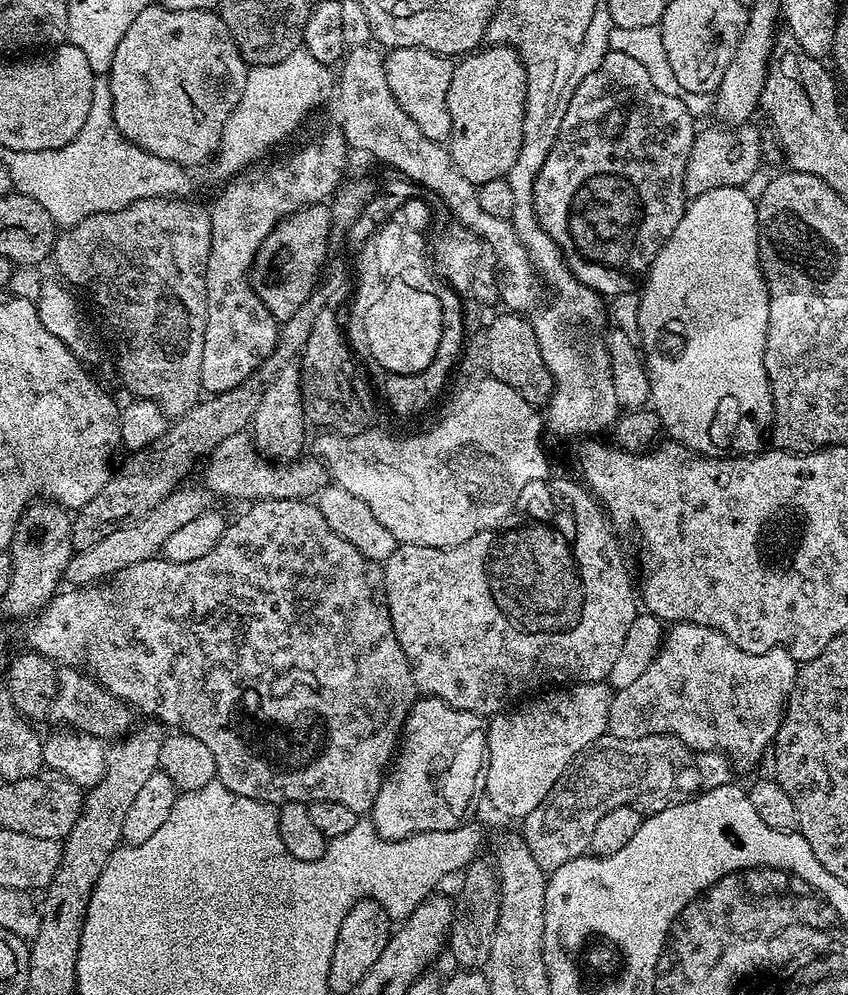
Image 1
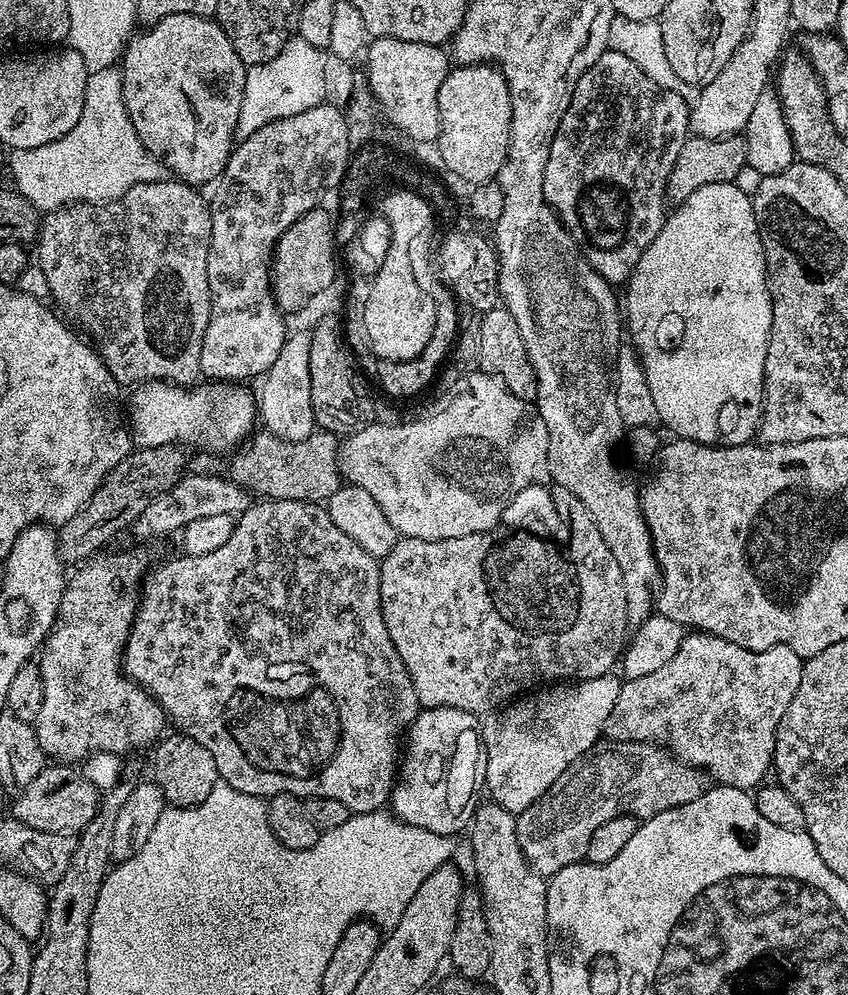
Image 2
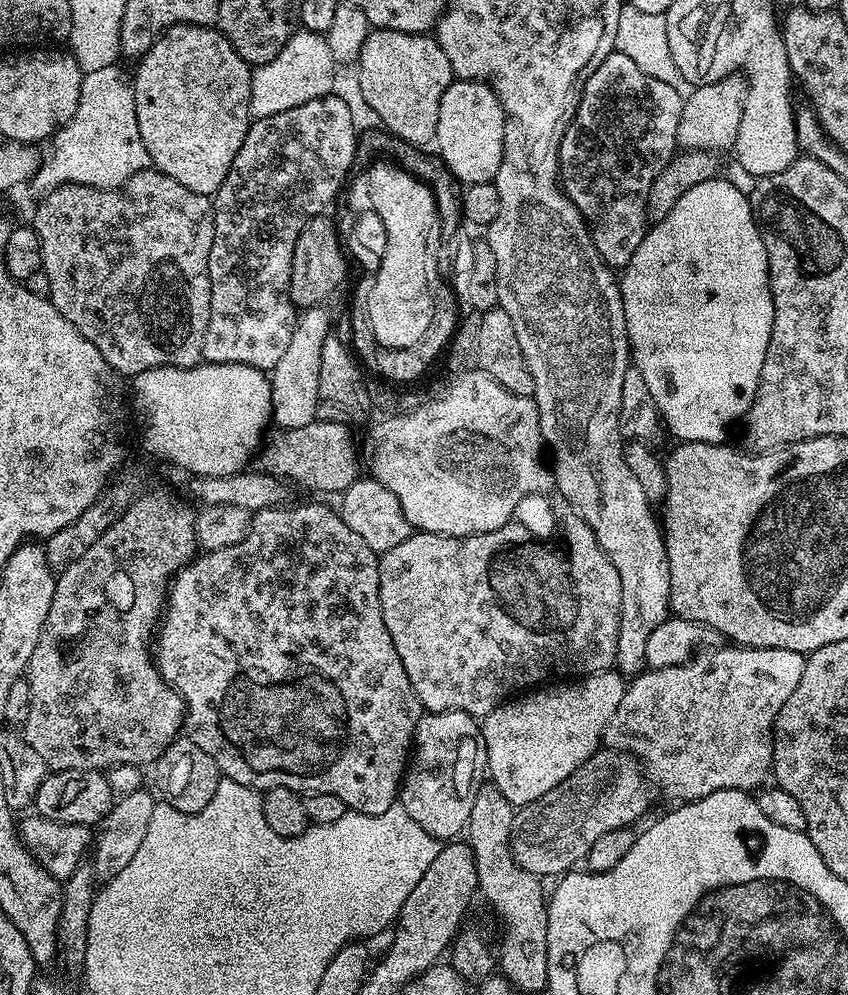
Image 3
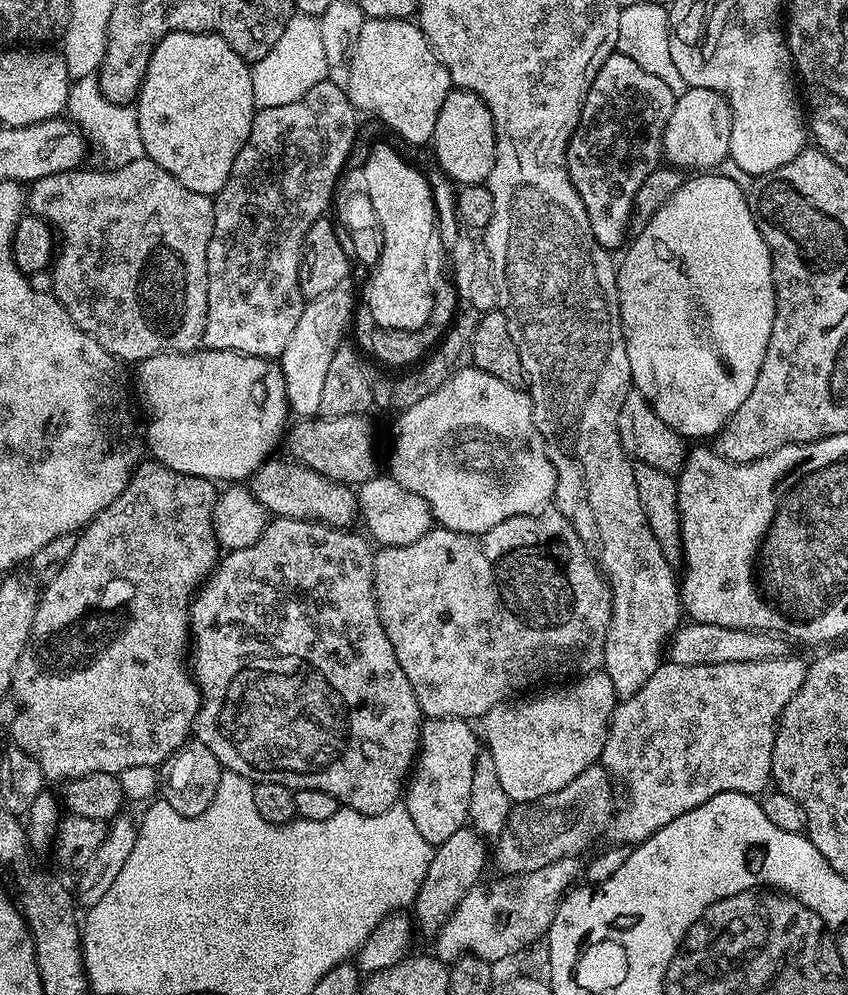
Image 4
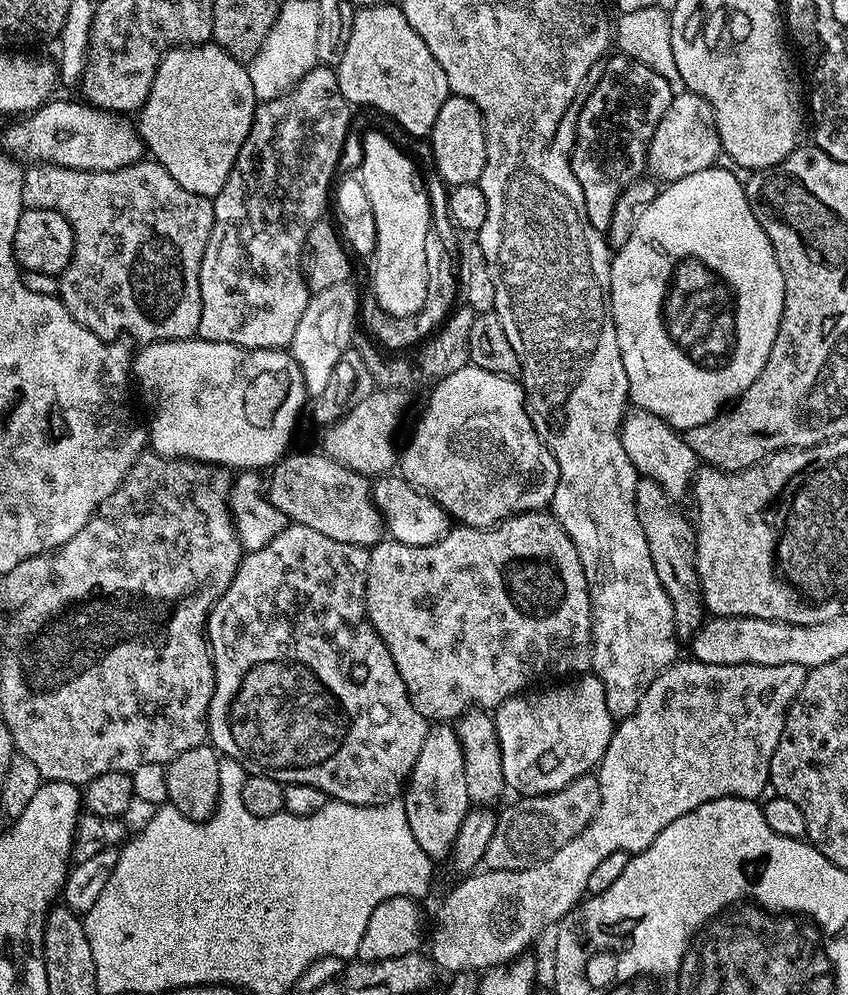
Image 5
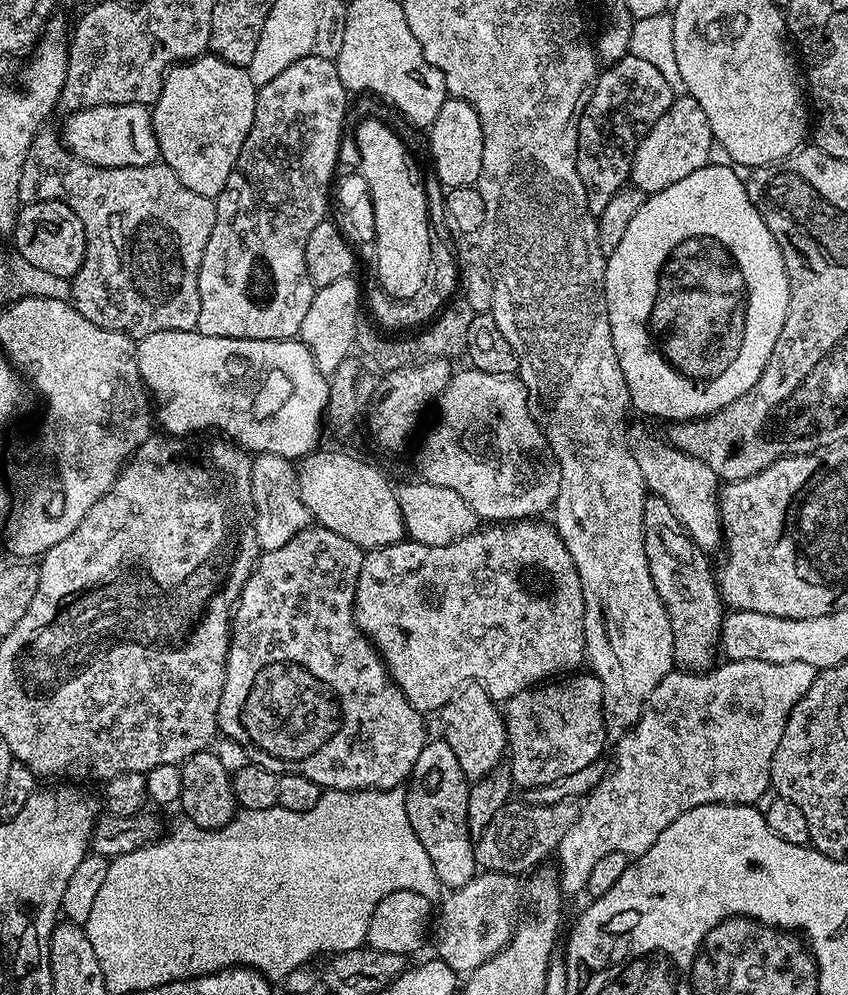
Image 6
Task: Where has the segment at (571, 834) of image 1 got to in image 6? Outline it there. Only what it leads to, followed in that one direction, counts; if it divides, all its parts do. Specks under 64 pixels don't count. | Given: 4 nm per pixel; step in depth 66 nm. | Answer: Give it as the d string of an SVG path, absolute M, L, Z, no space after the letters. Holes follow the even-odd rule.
M570 800L557 804L529 804L527 802L509 802L494 819L490 826L475 841L476 862L483 871L505 872L516 876L524 872L528 874L541 865L548 855L555 853L560 847L562 838L566 838L566 830L574 826L577 805Z

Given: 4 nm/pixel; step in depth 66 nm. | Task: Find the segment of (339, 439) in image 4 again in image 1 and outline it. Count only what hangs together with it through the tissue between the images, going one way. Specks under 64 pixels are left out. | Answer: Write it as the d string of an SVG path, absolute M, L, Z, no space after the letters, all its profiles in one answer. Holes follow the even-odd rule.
M247 431L230 434L203 461L204 484L207 491L217 497L229 496L232 500L255 502L257 500L308 500L319 496L330 483L328 469L318 458L274 463L256 447L256 441Z

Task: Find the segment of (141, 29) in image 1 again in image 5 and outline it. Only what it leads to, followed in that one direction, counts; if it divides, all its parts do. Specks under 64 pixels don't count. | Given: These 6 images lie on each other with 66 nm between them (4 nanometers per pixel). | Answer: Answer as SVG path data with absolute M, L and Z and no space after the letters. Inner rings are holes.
M214 42L172 48L164 53L158 74L154 74L154 86L150 86L150 94L143 108L139 109L138 131L147 155L162 165L178 186L190 190L190 194L215 198L222 186L226 186L238 150L242 150L242 142L246 142L246 134L250 134L257 103L247 67Z

